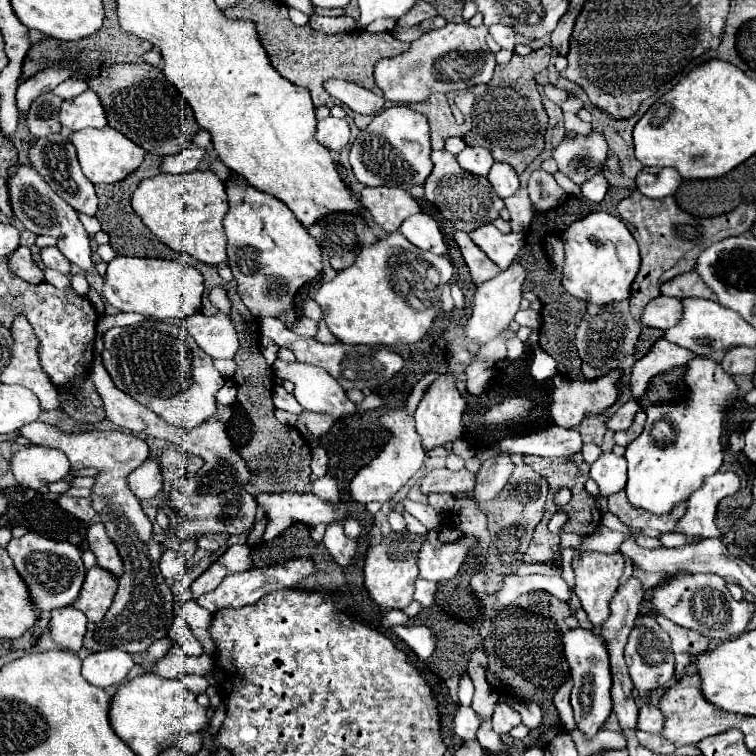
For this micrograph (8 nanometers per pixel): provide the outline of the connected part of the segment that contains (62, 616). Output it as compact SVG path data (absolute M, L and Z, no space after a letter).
M71 605L54 610L50 620L52 640L70 652L78 652L86 634L86 622L85 614Z

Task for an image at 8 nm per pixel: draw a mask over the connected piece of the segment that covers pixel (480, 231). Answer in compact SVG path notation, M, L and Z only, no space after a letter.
M494 224L480 226L468 236L502 270L506 270L512 264L518 250L524 246L524 234L516 234L516 232L502 234Z

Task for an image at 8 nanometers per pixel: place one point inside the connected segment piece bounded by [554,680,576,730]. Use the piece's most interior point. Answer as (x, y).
(562, 699)

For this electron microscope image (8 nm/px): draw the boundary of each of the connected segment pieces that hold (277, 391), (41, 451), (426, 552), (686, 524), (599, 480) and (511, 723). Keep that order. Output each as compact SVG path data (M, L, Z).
M281 385L274 386L272 398L275 408L286 410L286 412L292 412L292 414L300 416L300 412L302 412L300 404L298 404L294 395L286 392Z
M28 446L12 456L12 472L18 484L28 488L40 488L58 480L64 480L70 472L68 458L48 446Z
M464 536L458 542L442 544L438 547L424 542L418 552L420 578L434 580L434 582L454 578L458 574L462 562L466 560L466 556L476 552L476 548L478 548L478 544L472 536Z
M731 471L716 472L706 478L706 484L690 496L686 502L686 514L678 520L674 532L694 536L694 532L702 532L704 538L716 538L722 532L714 524L716 506L722 498L736 494L740 489L740 478Z
M612 452L600 454L600 458L590 466L590 478L598 484L602 496L620 492L626 484L626 458Z
M498 700L496 706L494 706L492 722L494 722L494 730L496 730L496 733L502 735L509 733L522 720L520 720L520 714L512 706L508 706L504 700Z

